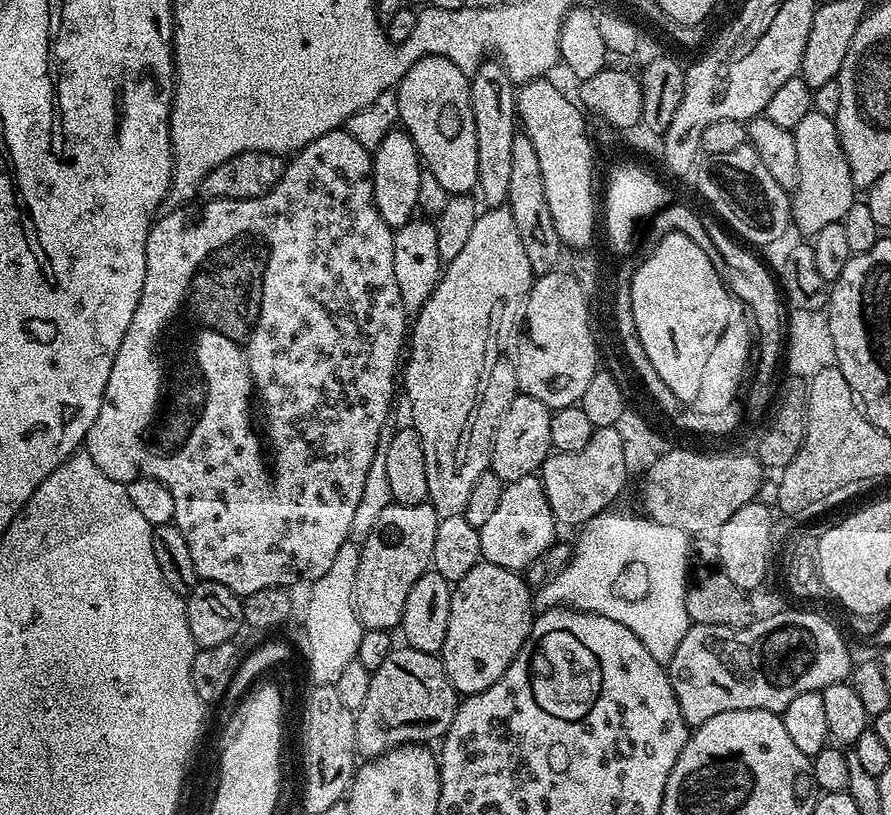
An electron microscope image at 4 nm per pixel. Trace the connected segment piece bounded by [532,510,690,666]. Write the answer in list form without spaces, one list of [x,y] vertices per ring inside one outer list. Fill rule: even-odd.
[[[616,511],[599,512],[594,519],[579,529],[580,537],[577,538],[576,544],[574,543],[572,559],[562,571],[533,591],[532,606],[537,613],[549,612],[551,608],[563,606],[576,608],[580,612],[602,614],[602,618],[614,618],[614,622],[622,622],[622,626],[626,626],[626,630],[630,630],[630,634],[634,634],[638,638],[638,642],[642,642],[642,646],[646,646],[646,650],[650,650],[650,654],[654,654],[657,662],[666,666],[674,658],[674,650],[678,650],[678,645],[682,643],[682,638],[686,638],[690,627],[690,621],[686,614],[686,590],[690,579],[690,567],[688,568],[688,540],[690,540],[690,536],[689,533],[678,530],[674,526],[662,526],[660,522],[649,520],[643,514],[635,516],[632,512]]]

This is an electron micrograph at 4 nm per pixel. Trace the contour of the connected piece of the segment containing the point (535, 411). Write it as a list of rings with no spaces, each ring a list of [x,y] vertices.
[[[516,395],[502,414],[492,443],[490,471],[502,481],[517,480],[539,473],[544,459],[553,451],[550,442],[550,418],[553,409],[547,408],[538,398]]]

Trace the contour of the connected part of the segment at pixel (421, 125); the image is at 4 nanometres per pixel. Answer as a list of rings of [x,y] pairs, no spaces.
[[[425,54],[421,60],[414,62],[414,66],[410,66],[410,70],[406,70],[406,74],[394,89],[397,114],[403,131],[414,142],[423,167],[438,180],[438,184],[447,194],[468,194],[477,187],[478,147],[469,79],[469,73],[465,69],[454,66],[451,56]]]

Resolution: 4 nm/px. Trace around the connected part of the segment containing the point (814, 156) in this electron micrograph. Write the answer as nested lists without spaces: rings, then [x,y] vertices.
[[[815,110],[806,114],[802,122],[792,129],[794,134],[794,146],[798,150],[798,186],[791,193],[792,201],[792,224],[800,232],[805,232],[808,238],[815,236],[822,226],[841,223],[850,210],[850,206],[857,203],[858,190],[850,178],[850,166],[846,162],[846,154],[840,145],[840,135],[836,129],[836,122],[833,117],[826,114],[818,114]]]

